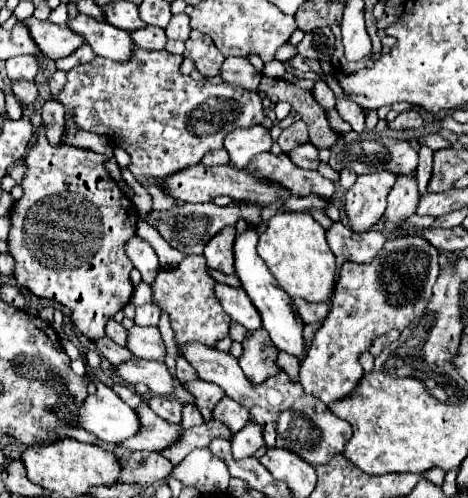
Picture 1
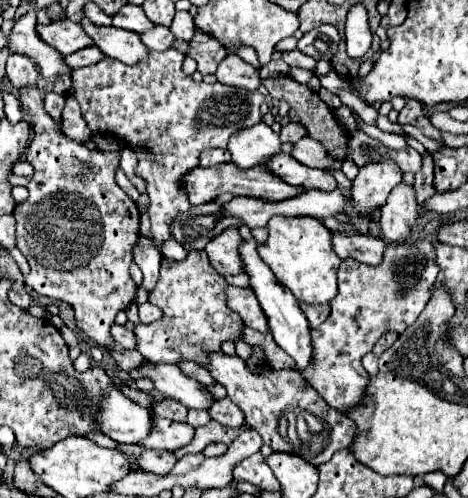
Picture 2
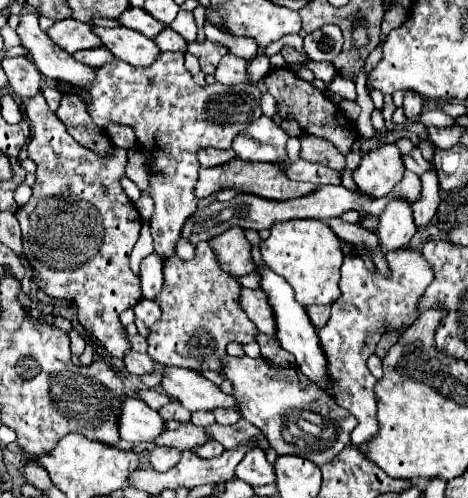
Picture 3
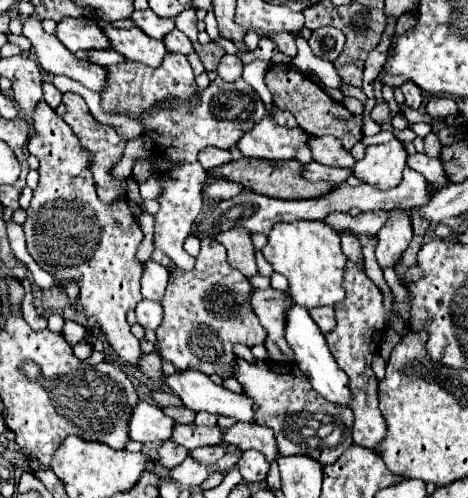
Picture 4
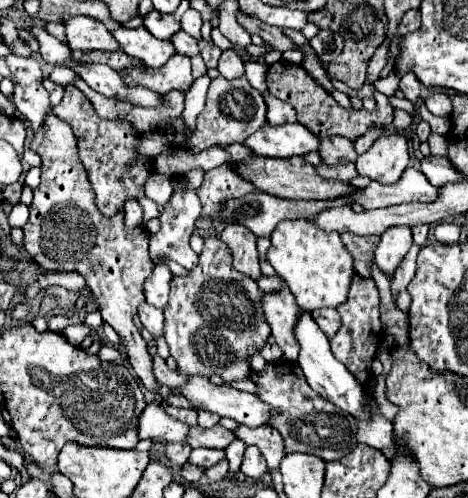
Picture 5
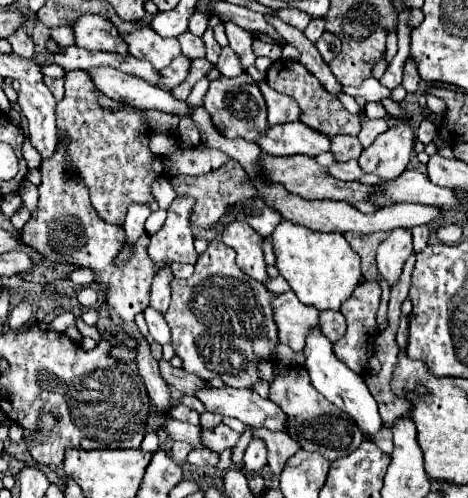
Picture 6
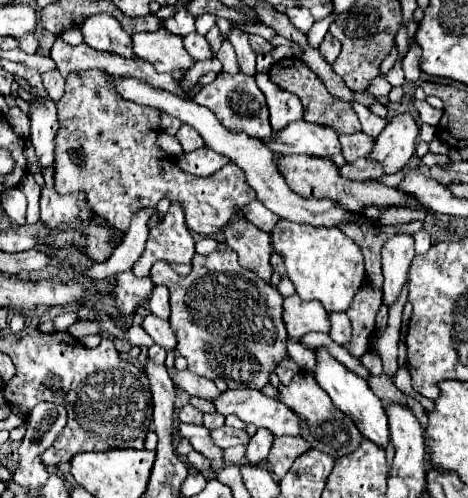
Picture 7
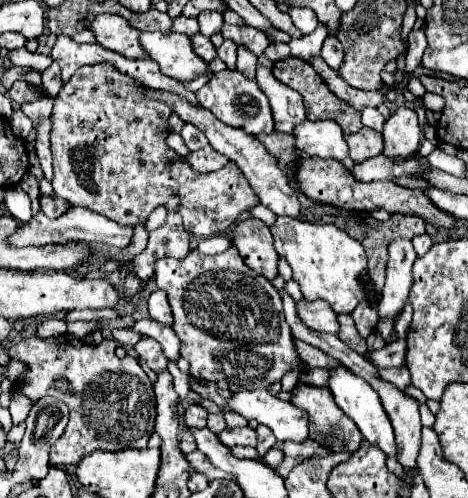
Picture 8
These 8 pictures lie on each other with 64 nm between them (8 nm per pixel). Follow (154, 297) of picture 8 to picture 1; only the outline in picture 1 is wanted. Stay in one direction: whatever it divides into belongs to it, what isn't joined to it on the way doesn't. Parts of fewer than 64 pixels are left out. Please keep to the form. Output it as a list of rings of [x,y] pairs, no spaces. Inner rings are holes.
[[[132,236],[126,246],[126,256],[132,260],[134,268],[142,274],[142,280],[152,284],[152,280],[156,278],[158,270],[160,270],[160,264],[158,264],[158,256],[154,252],[154,248],[140,236]]]

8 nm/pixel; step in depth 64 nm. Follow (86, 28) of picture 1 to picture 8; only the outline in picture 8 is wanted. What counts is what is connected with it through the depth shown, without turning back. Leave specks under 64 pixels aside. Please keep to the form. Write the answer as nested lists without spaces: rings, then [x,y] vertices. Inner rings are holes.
[[[142,32],[140,46],[148,54],[148,58],[160,66],[160,70],[166,76],[176,78],[180,82],[190,82],[196,76],[208,72],[206,62],[192,52],[188,36],[184,34]]]

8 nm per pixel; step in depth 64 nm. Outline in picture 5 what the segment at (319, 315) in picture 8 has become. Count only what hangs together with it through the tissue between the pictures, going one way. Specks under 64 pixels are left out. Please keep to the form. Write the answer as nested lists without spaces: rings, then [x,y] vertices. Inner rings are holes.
[[[288,288],[278,292],[266,292],[262,298],[264,320],[272,330],[272,338],[282,348],[284,358],[296,360],[300,348],[296,348],[296,340],[292,340],[292,324],[296,324],[296,312],[302,312]]]

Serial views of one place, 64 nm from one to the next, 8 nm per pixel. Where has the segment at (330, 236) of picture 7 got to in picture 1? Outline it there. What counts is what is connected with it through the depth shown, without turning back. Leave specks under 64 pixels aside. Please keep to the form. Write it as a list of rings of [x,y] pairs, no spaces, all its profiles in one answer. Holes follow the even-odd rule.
[[[278,212],[268,220],[266,232],[260,236],[258,242],[258,256],[266,262],[272,276],[278,280],[278,286],[288,296],[300,296],[308,302],[326,302],[332,294],[334,284],[334,270],[336,270],[336,258],[326,242],[326,230],[308,214],[308,212]]]

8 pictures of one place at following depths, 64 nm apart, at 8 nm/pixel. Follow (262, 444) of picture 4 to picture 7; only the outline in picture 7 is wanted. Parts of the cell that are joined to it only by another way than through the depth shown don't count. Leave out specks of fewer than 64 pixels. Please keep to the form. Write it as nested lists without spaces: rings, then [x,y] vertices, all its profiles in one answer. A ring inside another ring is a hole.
[[[274,436],[274,442],[268,454],[268,462],[272,466],[274,476],[280,480],[292,466],[294,458],[306,450],[310,450],[308,444],[298,436]]]

